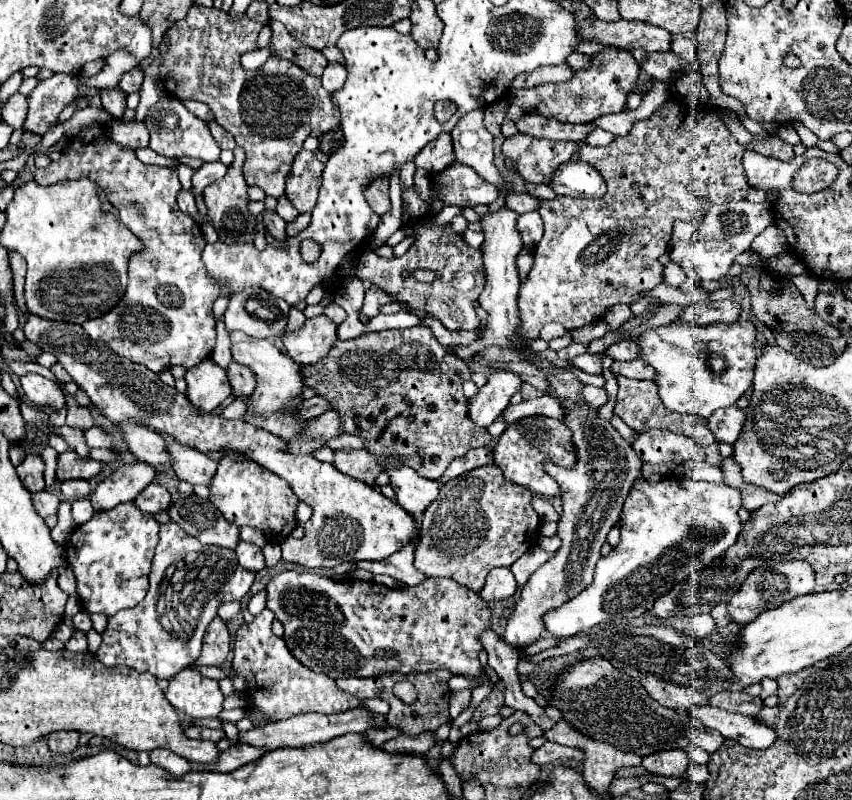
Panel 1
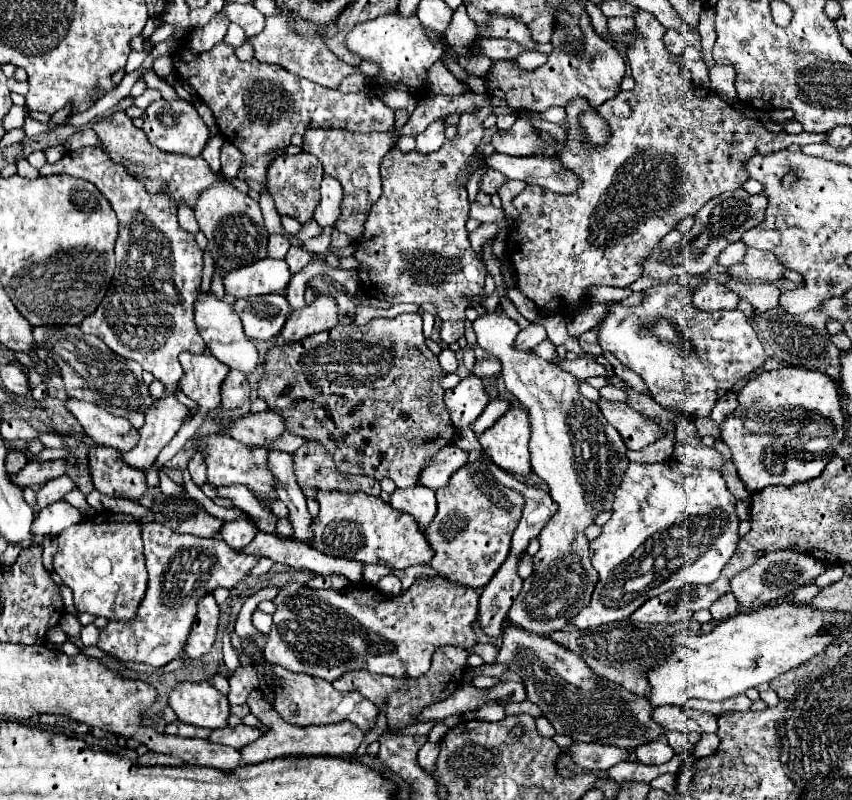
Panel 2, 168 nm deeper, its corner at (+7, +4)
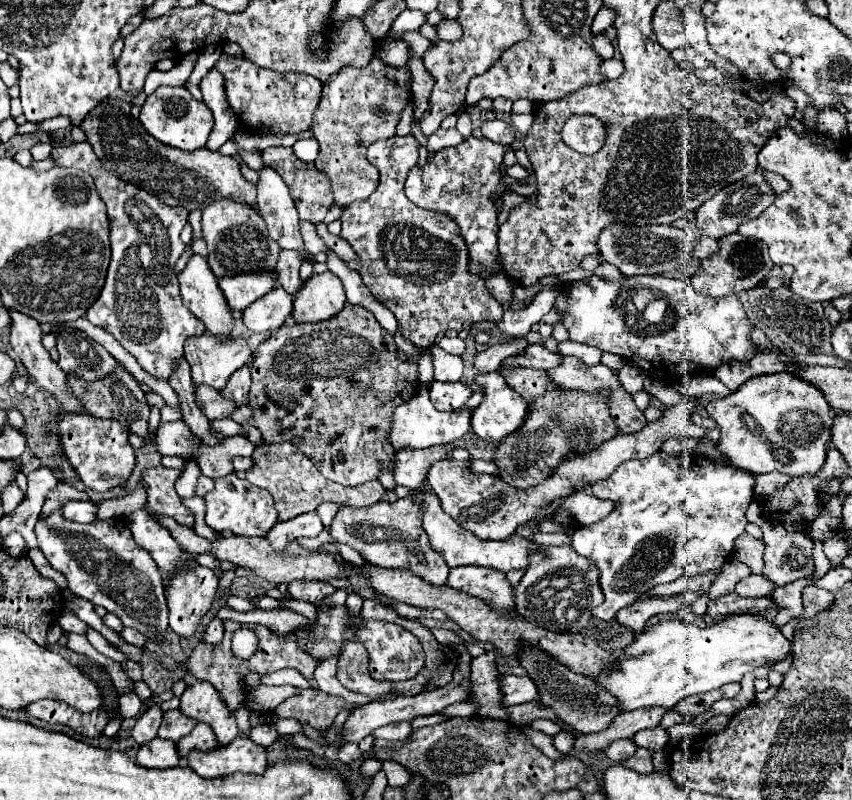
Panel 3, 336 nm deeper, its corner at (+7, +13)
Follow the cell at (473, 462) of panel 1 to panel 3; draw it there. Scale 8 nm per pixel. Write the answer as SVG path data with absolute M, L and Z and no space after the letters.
M431 446L425 450L401 450L393 460L393 478L397 486L419 488L427 480L429 466L443 460L453 446Z

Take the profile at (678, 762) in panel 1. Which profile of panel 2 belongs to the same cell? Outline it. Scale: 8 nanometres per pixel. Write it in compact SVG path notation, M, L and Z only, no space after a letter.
M653 741L653 743L647 743L647 745L637 747L635 749L635 755L637 755L637 761L639 763L661 765L661 763L667 763L675 753L673 753L673 749L667 743Z

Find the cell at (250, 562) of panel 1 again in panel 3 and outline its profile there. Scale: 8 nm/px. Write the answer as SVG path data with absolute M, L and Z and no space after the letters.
M227 474L219 480L215 480L215 488L203 496L205 500L205 522L213 530L231 530L237 536L257 536L265 538L265 534L277 524L277 510L273 506L273 496L249 484L243 478L237 478L237 474Z

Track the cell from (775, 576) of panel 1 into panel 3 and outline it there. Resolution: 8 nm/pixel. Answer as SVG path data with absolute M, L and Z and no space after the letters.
M765 522L761 530L765 542L763 574L775 582L775 586L785 586L815 572L813 540L809 534L789 534L781 524L771 522Z

